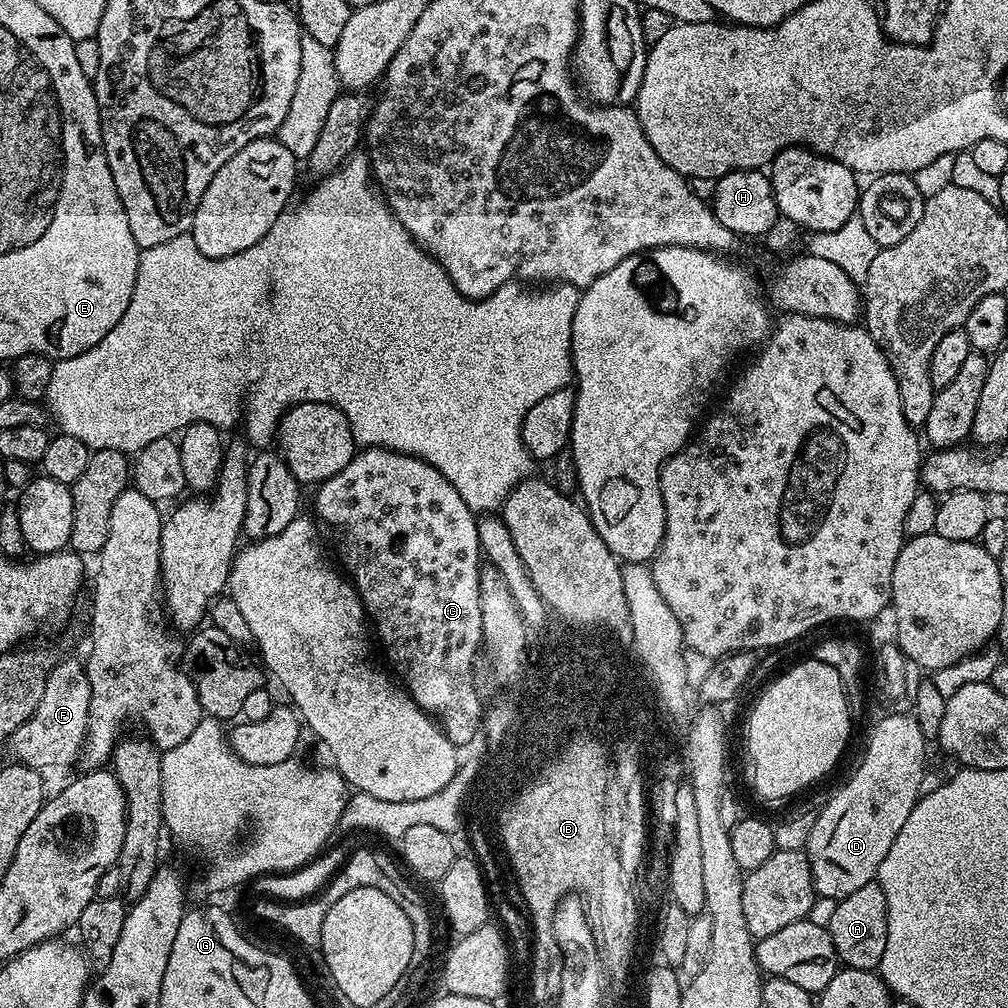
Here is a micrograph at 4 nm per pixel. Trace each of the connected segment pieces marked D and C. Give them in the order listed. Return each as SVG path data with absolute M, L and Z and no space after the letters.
M911 714L884 716L873 726L860 765L853 770L852 777L825 802L824 809L816 812L816 821L808 835L806 855L810 862L817 897L824 899L825 896L829 902L835 902L876 880L878 870L882 866L882 858L890 854L890 846L894 846L898 830L906 826L906 818L910 818L910 810L914 810L925 787L924 747L924 735L922 730L918 730L918 722Z
M361 447L356 455L350 458L350 462L346 462L346 466L338 470L338 474L323 480L315 492L317 516L315 519L332 531L332 536L336 539L336 552L344 563L343 571L350 577L364 604L364 611L374 629L375 639L376 636L380 639L380 644L384 647L389 662L392 663L391 671L398 677L399 683L411 696L412 701L443 728L452 744L459 746L469 742L470 738L482 732L482 721L486 713L485 705L480 705L480 692L476 689L476 651L478 653L481 651L483 638L482 613L479 605L479 568L482 553L478 542L477 517L470 510L470 506L462 502L462 494L458 494L458 490L454 490L454 486L450 486L450 482L446 482L446 478L442 478L442 474L434 470L434 466L416 456L391 452L389 448Z

